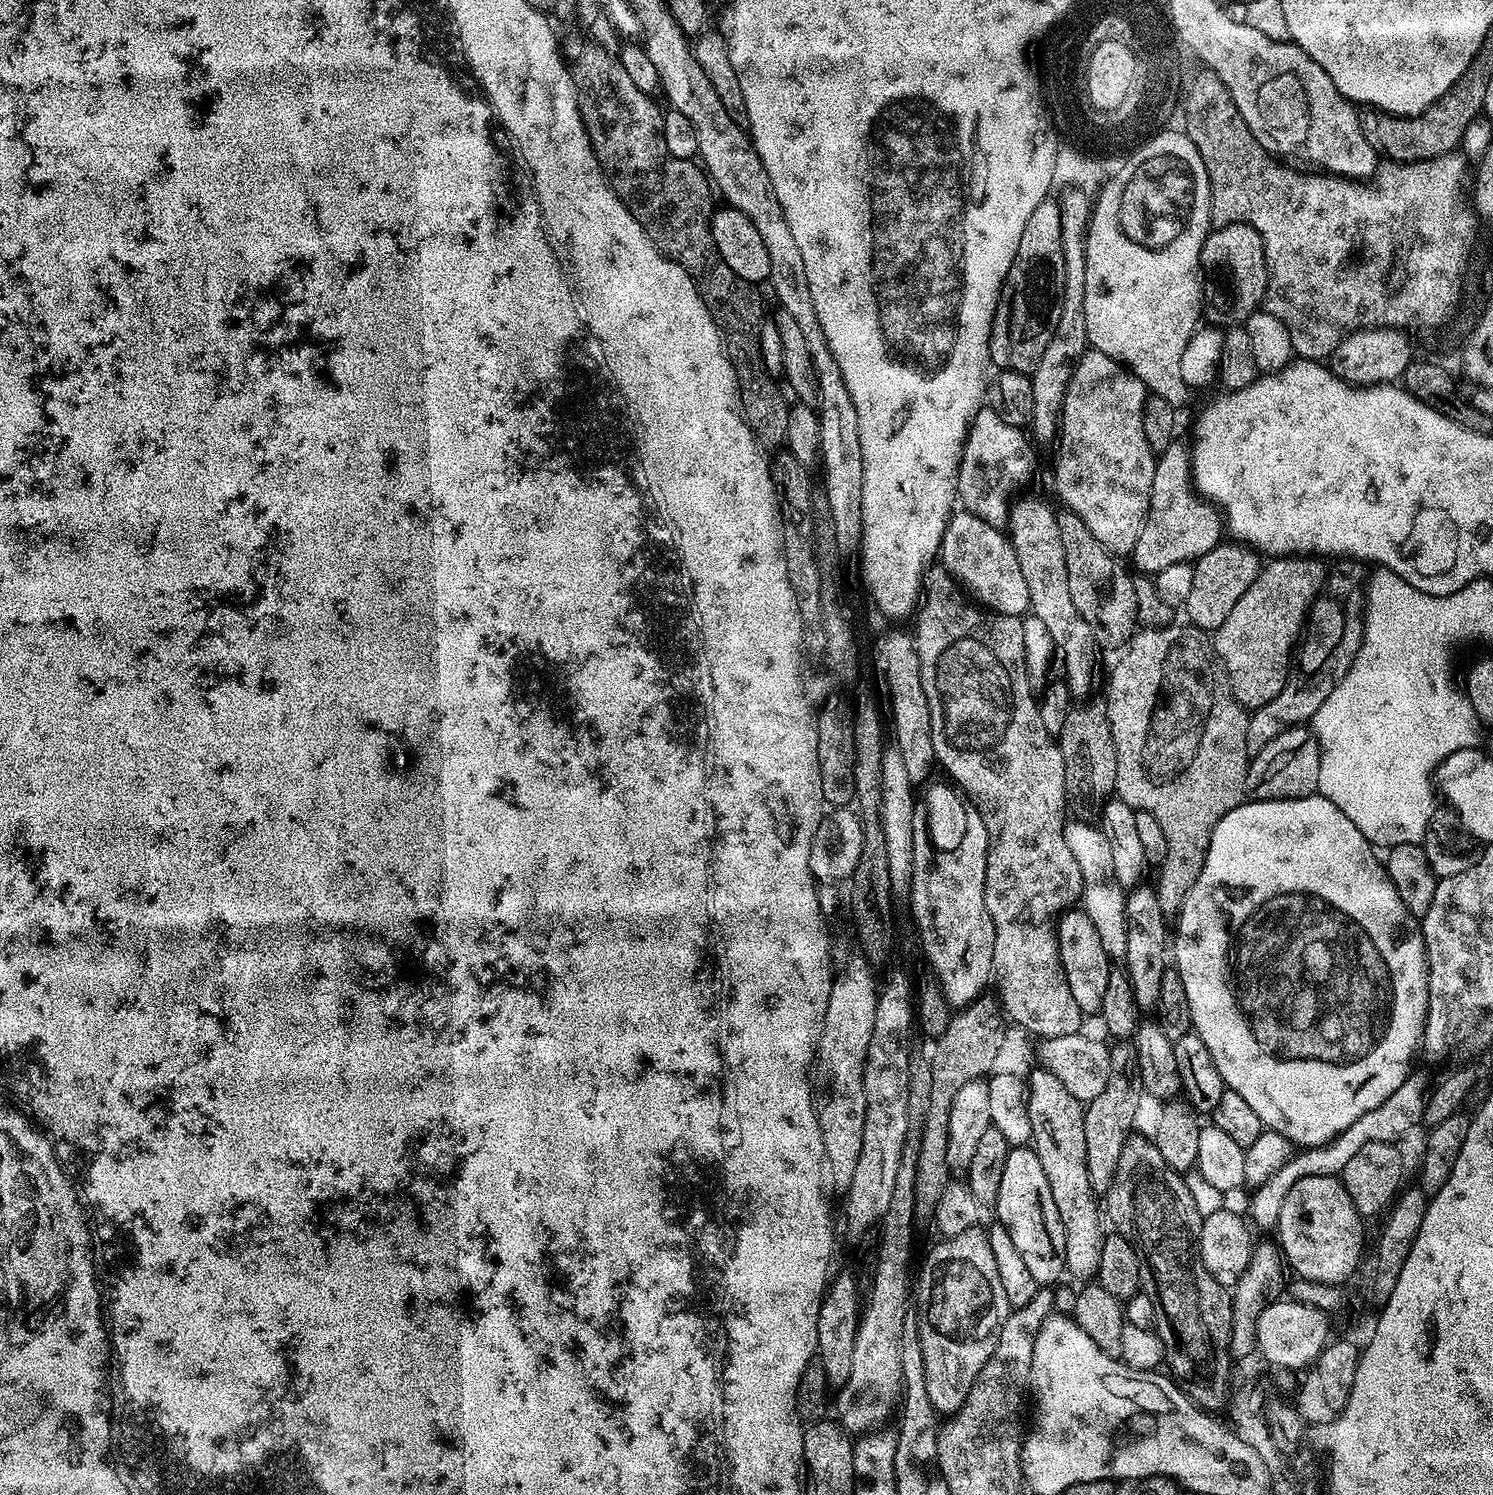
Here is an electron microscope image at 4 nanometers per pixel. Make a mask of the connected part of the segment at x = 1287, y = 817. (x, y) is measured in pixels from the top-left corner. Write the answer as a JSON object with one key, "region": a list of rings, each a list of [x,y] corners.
{"region":[[[1317,794],[1297,800],[1252,800],[1239,804],[1234,810],[1230,810],[1230,814],[1220,819],[1218,826],[1214,826],[1214,834],[1210,838],[1202,874],[1198,874],[1198,882],[1190,886],[1190,894],[1186,896],[1183,910],[1178,917],[1178,928],[1176,930],[1175,927],[1174,930],[1174,967],[1176,973],[1182,978],[1182,986],[1186,986],[1192,1026],[1202,1038],[1202,1042],[1206,1042],[1206,1050],[1210,1050],[1210,1058],[1214,1058],[1214,1066],[1218,1066],[1218,1074],[1222,1074],[1225,1085],[1231,1091],[1242,1094],[1242,1098],[1246,1098],[1246,1103],[1258,1113],[1258,1118],[1262,1118],[1267,1131],[1282,1134],[1282,1138],[1286,1138],[1300,1150],[1329,1144],[1335,1136],[1342,1134],[1342,1130],[1346,1130],[1346,1126],[1351,1126],[1357,1118],[1362,1118],[1362,1114],[1366,1114],[1368,1110],[1374,1110],[1376,1106],[1382,1106],[1382,1102],[1386,1102],[1386,1098],[1390,1098],[1390,1094],[1394,1094],[1394,1090],[1398,1090],[1402,1082],[1410,1079],[1411,1072],[1408,1071],[1412,1068],[1411,1060],[1415,1058],[1416,1051],[1421,1051],[1422,1048],[1424,1027],[1428,1022],[1428,955],[1424,949],[1424,929],[1421,921],[1412,916],[1410,910],[1406,910],[1406,902],[1398,898],[1398,890],[1394,890],[1394,882],[1390,882],[1385,861],[1381,857],[1379,860],[1376,852],[1377,849],[1364,837],[1362,830],[1358,830],[1358,826],[1354,826],[1354,822],[1350,822],[1350,818],[1346,818],[1346,814],[1342,814],[1342,810],[1334,806],[1334,802],[1330,802],[1322,795]]]}

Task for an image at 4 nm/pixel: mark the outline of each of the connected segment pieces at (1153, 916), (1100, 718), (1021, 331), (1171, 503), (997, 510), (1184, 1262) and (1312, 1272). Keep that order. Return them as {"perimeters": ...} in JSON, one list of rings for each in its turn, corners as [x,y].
{"perimeters":[[[[1151,887],[1143,888],[1131,891],[1124,901],[1124,909],[1128,915],[1128,937],[1123,963],[1134,990],[1136,1007],[1152,1010],[1160,1001],[1162,974],[1170,967],[1170,926],[1168,930],[1169,921],[1162,914],[1162,906],[1158,906],[1155,891]]],[[[1073,707],[1066,718],[1064,731],[1058,737],[1058,743],[1062,762],[1066,762],[1066,790],[1071,815],[1077,820],[1095,821],[1103,813],[1104,805],[1113,799],[1116,790],[1118,758],[1114,750],[1112,725],[1101,709],[1100,712],[1096,708],[1083,712]]],[[[1043,200],[1030,214],[1026,230],[1018,242],[1014,262],[1004,281],[1000,305],[992,321],[990,360],[997,369],[1031,374],[1035,372],[1046,346],[1056,336],[1056,327],[1062,318],[1064,291],[1066,290],[1066,262],[1062,248],[1061,201]]],[[[1173,442],[1167,450],[1156,456],[1154,470],[1154,486],[1150,490],[1150,510],[1146,518],[1146,526],[1142,526],[1142,534],[1138,534],[1138,542],[1134,546],[1130,560],[1136,563],[1136,572],[1140,574],[1157,574],[1168,566],[1178,566],[1195,562],[1202,554],[1214,550],[1221,543],[1222,516],[1211,503],[1205,502],[1194,491],[1190,452],[1180,442]]],[[[989,406],[981,407],[968,432],[968,441],[964,444],[964,458],[960,463],[960,486],[958,500],[967,511],[985,520],[996,529],[1003,529],[1009,523],[1009,511],[1019,493],[1032,480],[1036,472],[1036,452],[1028,441],[1029,433],[1023,427],[1007,424],[1001,413]]],[[[1129,1135],[1123,1157],[1108,1187],[1106,1216],[1112,1219],[1116,1227],[1113,1229],[1119,1236],[1134,1246],[1134,1254],[1138,1254],[1140,1287],[1150,1302],[1154,1302],[1154,1331],[1164,1343],[1164,1358],[1167,1367],[1172,1367],[1171,1375],[1183,1385],[1184,1393],[1193,1404],[1204,1410],[1223,1409],[1229,1401],[1229,1375],[1234,1363],[1234,1357],[1228,1350],[1234,1315],[1233,1293],[1216,1282],[1203,1266],[1203,1258],[1200,1256],[1202,1217],[1198,1214],[1198,1206],[1194,1206],[1194,1198],[1190,1198],[1184,1176],[1167,1164],[1148,1136],[1136,1135]]],[[[1340,1176],[1302,1178],[1290,1186],[1290,1194],[1282,1202],[1282,1214],[1275,1226],[1275,1231],[1280,1232],[1278,1248],[1287,1267],[1292,1267],[1299,1279],[1340,1286],[1355,1274],[1360,1264],[1364,1224]]]]}

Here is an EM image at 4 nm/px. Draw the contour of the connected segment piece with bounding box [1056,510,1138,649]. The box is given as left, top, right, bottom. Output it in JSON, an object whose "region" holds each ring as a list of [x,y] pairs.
{"region":[[[1060,510],[1056,512],[1056,518],[1065,546],[1070,595],[1078,614],[1089,624],[1092,636],[1101,649],[1123,649],[1138,628],[1133,577],[1128,576],[1127,570],[1120,565],[1123,563],[1105,550],[1102,542],[1090,534],[1090,530],[1086,530],[1086,522],[1082,522],[1078,514]]]}

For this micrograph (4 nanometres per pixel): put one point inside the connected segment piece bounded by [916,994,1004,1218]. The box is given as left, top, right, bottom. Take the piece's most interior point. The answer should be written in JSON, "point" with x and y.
{"point":[966,1051]}

